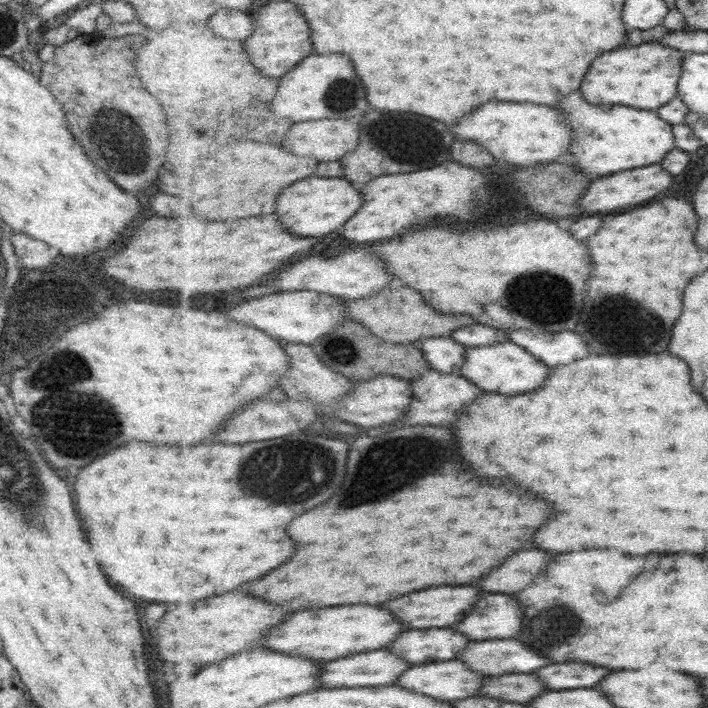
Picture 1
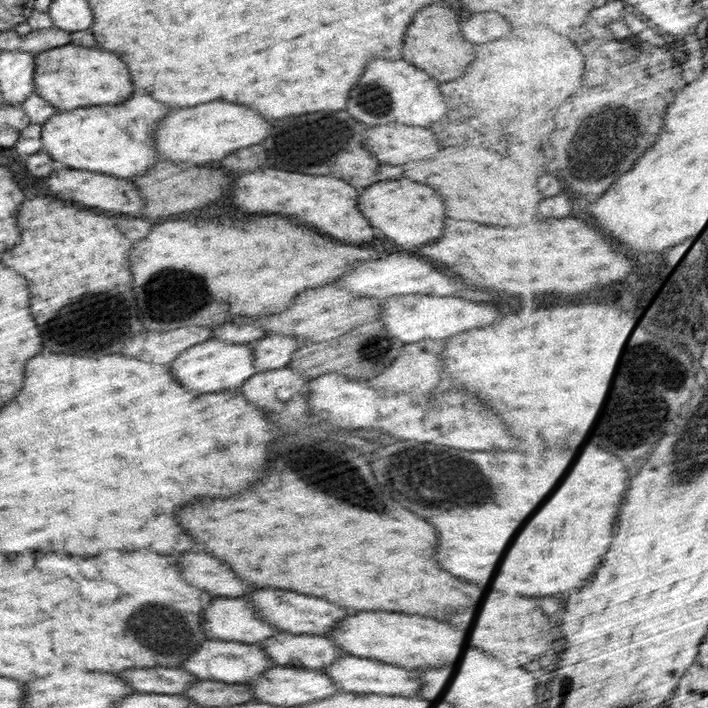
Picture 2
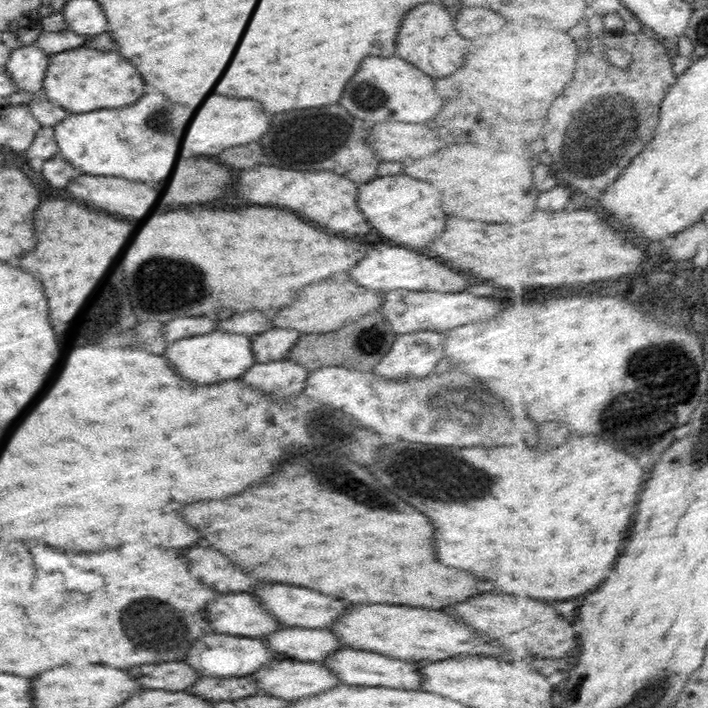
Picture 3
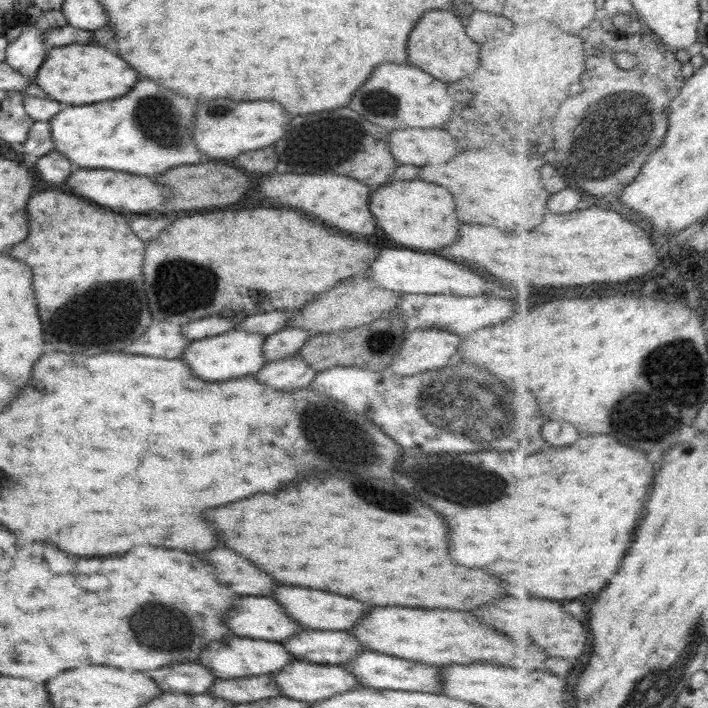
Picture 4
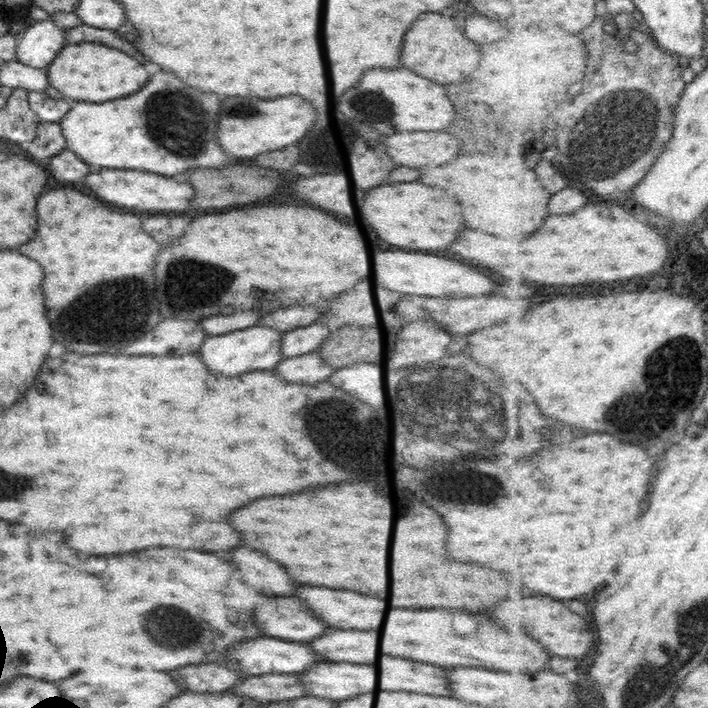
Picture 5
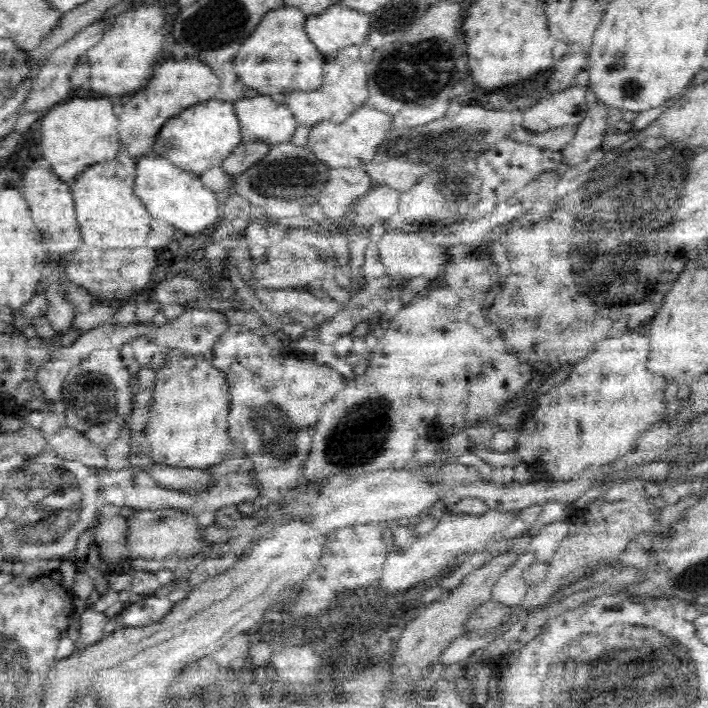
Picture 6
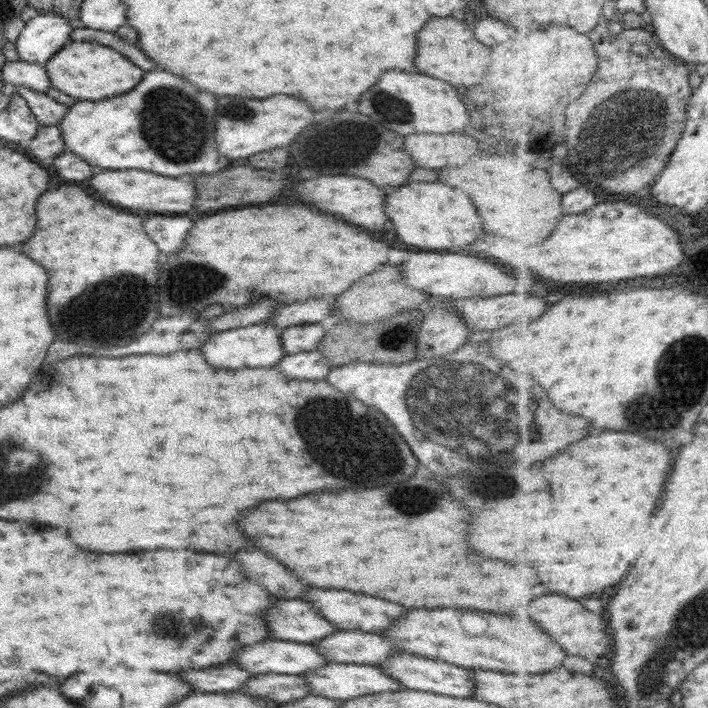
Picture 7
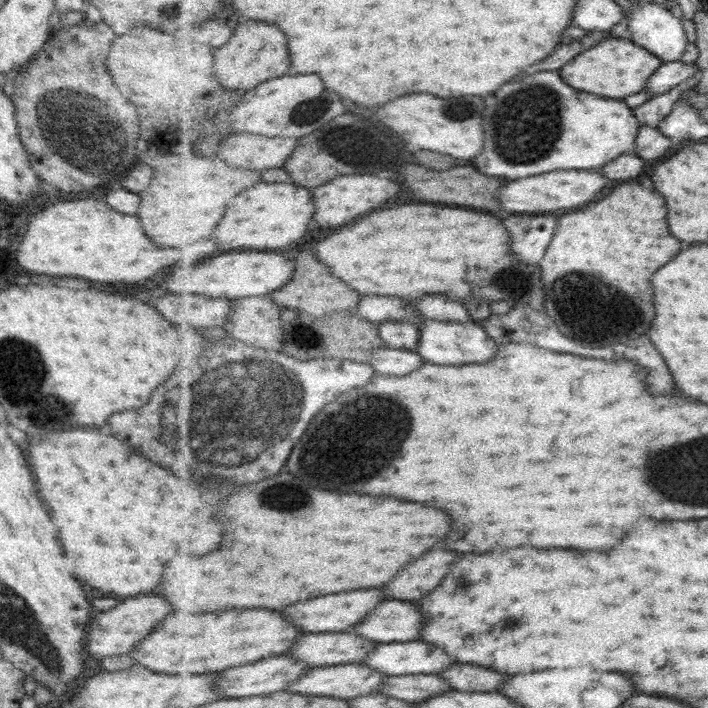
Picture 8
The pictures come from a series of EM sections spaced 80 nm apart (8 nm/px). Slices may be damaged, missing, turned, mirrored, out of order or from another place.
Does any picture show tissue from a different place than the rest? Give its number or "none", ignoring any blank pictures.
6

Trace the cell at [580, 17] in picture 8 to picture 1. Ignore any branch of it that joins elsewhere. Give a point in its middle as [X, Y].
[644, 11]

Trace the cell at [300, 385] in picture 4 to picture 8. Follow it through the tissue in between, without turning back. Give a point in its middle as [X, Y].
[389, 362]

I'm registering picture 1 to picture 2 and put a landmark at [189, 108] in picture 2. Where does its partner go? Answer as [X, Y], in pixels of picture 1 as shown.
[520, 107]

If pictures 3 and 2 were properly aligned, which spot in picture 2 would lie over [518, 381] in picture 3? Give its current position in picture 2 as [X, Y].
[530, 387]

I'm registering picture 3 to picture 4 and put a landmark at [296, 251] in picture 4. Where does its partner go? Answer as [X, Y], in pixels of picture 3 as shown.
[291, 249]

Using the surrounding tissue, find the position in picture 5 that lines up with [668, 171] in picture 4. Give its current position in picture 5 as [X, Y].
[665, 171]

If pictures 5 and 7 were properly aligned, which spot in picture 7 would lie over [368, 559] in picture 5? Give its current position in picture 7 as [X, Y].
[356, 560]

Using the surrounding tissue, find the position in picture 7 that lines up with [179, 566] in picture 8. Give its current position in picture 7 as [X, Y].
[528, 566]

